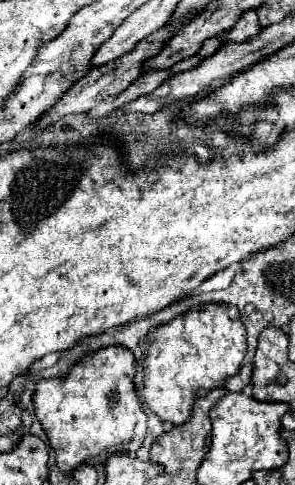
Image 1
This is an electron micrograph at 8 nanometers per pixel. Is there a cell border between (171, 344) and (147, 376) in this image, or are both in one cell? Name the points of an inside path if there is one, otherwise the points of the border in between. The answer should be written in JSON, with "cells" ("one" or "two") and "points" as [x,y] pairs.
{"cells":"one","points":[[159,362]]}

